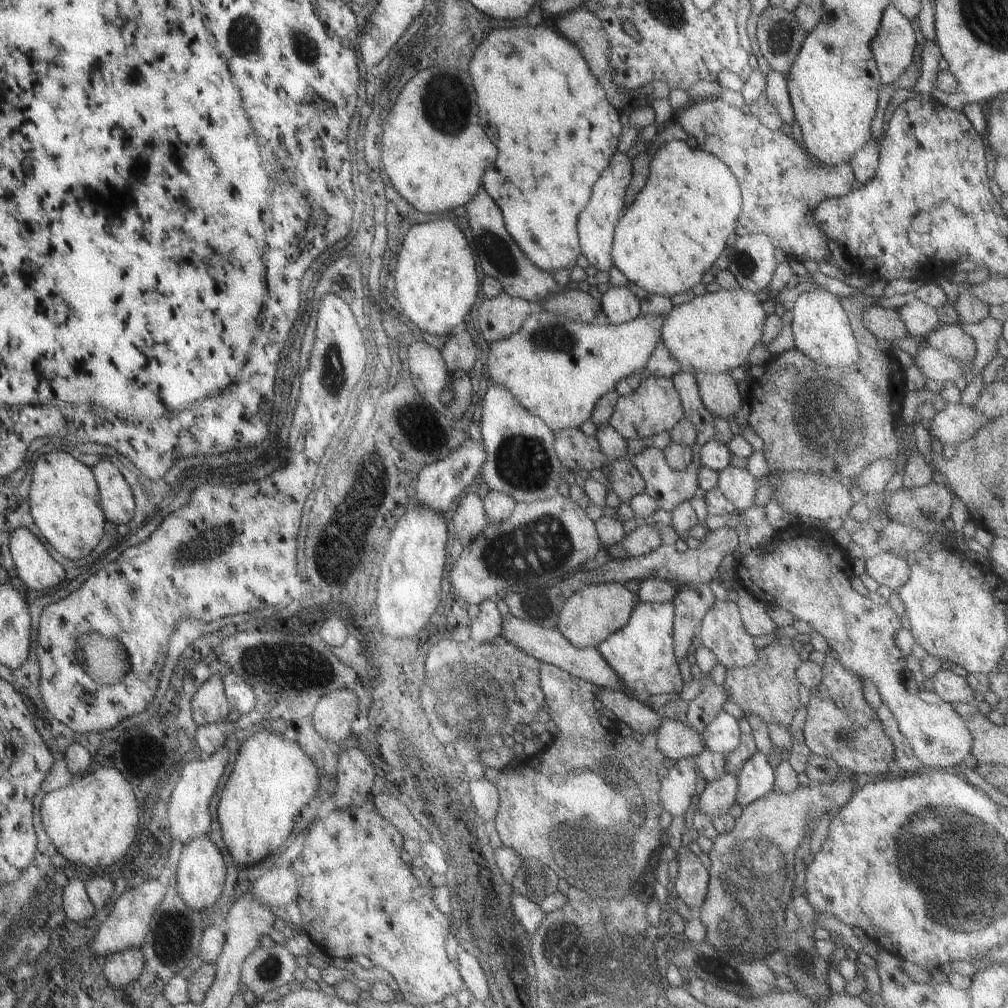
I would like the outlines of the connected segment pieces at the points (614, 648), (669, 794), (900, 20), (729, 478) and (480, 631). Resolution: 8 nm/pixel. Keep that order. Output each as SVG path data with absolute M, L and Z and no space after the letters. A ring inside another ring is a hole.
M638 601L627 622L596 646L601 658L619 676L621 684L629 690L629 696L635 700L645 701L651 694L678 693L683 686L673 654L674 612L672 601L663 603Z
M699 752L683 760L674 761L666 775L660 779L657 796L662 810L665 810L669 816L683 815L693 798L699 776L697 764L695 764L697 754Z
M887 6L870 44L871 58L877 66L881 83L890 84L898 80L916 58L916 46L910 20L893 6Z
M727 465L718 472L716 487L733 504L736 510L753 506L757 479L747 468L733 468Z
M489 598L477 604L478 612L470 622L470 639L477 642L494 642L501 632L501 617L495 607L496 600Z

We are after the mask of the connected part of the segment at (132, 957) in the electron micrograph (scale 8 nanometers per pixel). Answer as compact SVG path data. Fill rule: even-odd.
M140 948L119 950L117 954L109 954L103 959L102 975L109 986L123 988L139 978L143 963Z

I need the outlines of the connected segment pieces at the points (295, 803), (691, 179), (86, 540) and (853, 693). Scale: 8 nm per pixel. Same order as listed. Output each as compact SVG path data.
M261 730L237 750L215 808L221 842L235 866L251 866L269 856L291 834L294 816L317 794L317 768L299 744Z
M688 140L665 142L649 161L643 188L615 222L610 248L612 266L625 276L630 286L635 285L649 294L671 297L689 291L723 252L730 235L735 232L739 212L740 190L723 162Z
M49 452L35 460L27 504L37 532L65 558L75 560L89 554L103 536L106 519L99 506L93 474L89 467L73 460L69 454Z
M827 649L824 652L823 667L821 668L821 682L808 690L809 699L807 700L805 722L802 724L802 737L805 746L811 753L821 757L829 757L839 767L845 768L849 773L866 774L874 777L879 777L891 765L893 756L893 745L891 740L883 734L883 729L873 708L869 708L867 702L863 699L861 691L861 680L859 676L847 672L839 660L835 658L835 652Z

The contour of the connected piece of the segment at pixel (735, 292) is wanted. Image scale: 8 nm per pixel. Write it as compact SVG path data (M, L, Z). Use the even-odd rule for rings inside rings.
M741 287L721 289L695 295L690 301L672 306L661 326L660 339L669 356L681 365L681 370L727 373L747 362L766 318L762 302L753 293Z

